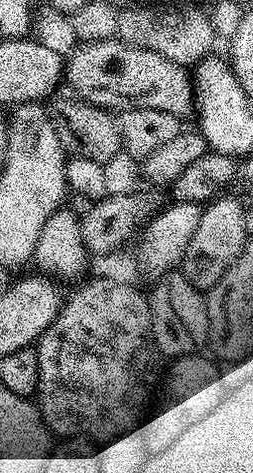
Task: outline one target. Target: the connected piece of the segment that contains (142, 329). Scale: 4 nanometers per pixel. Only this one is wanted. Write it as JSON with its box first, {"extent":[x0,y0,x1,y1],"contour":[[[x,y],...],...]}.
{"extent":[36,280,159,438],"contour":[[[89,280],[81,285],[83,288],[71,300],[69,297],[65,301],[52,326],[48,326],[36,341],[40,366],[36,407],[43,425],[58,436],[109,438],[139,427],[147,411],[150,391],[158,380],[159,357],[154,347],[147,293],[122,280]]]}

